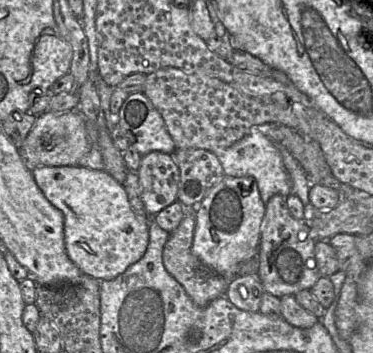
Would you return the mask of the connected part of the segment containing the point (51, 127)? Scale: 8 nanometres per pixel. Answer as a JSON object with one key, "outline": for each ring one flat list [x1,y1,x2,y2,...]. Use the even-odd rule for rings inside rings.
{"outline":[[76,109,66,112,45,111,38,115,18,150,27,165,37,167,78,165,80,159,88,153,89,149,86,120,84,115]]}

